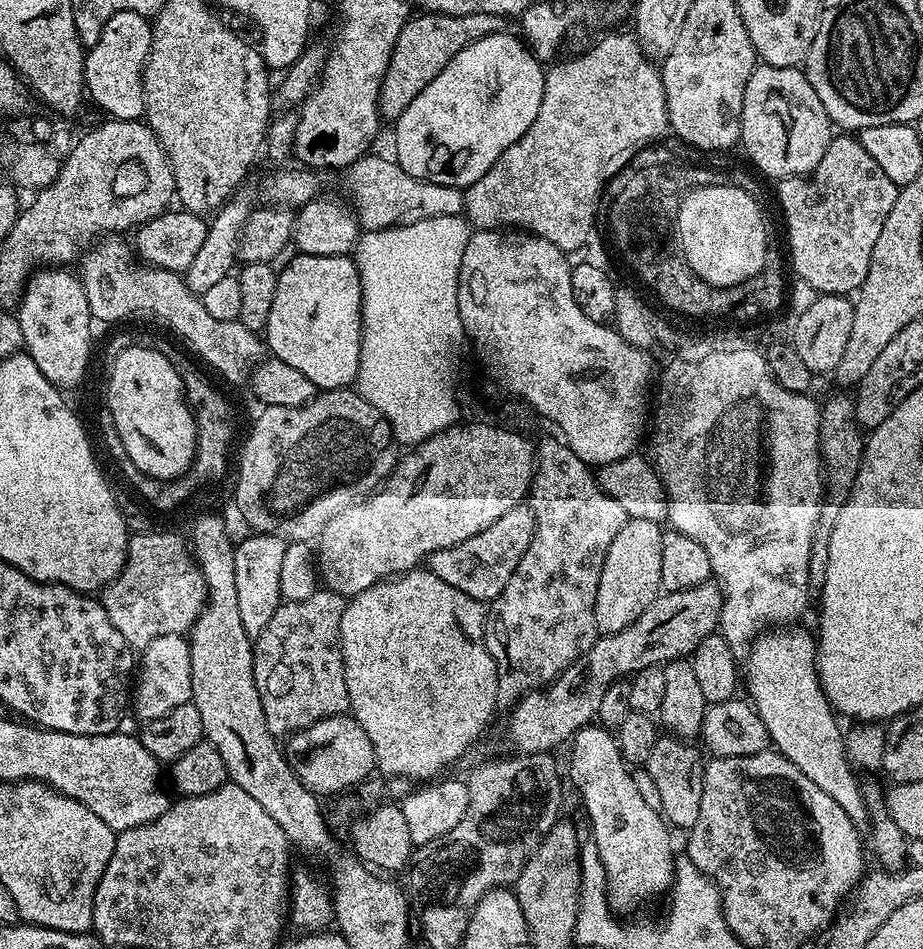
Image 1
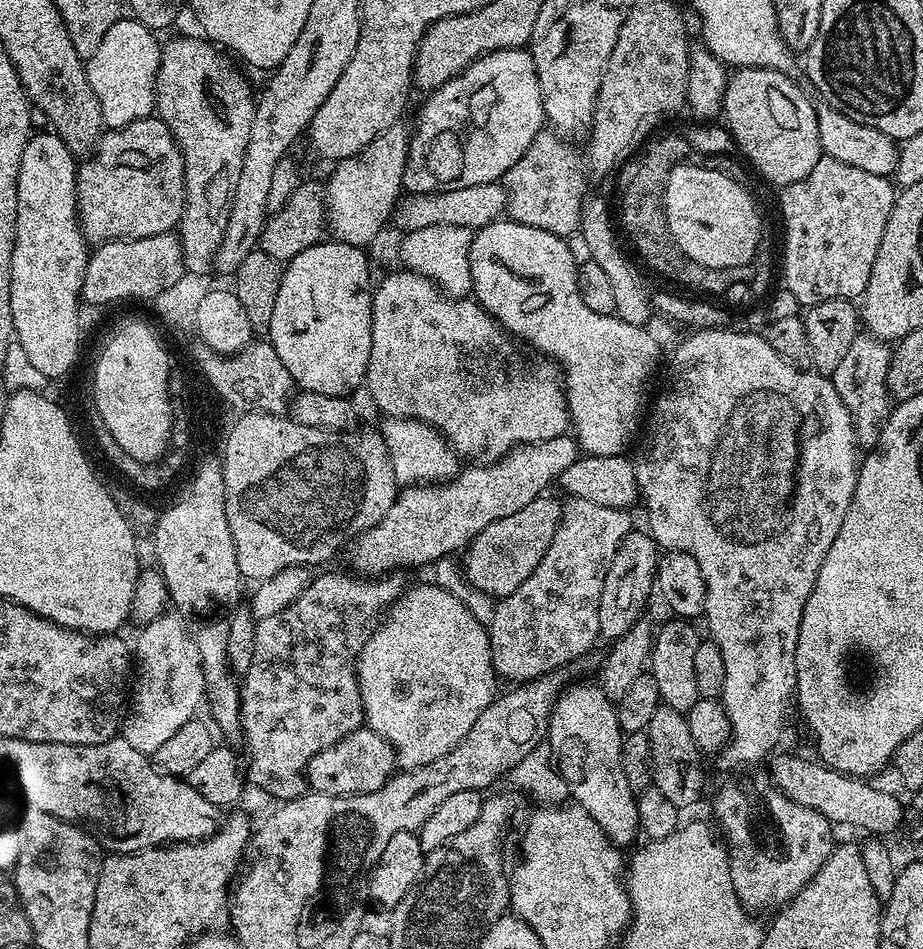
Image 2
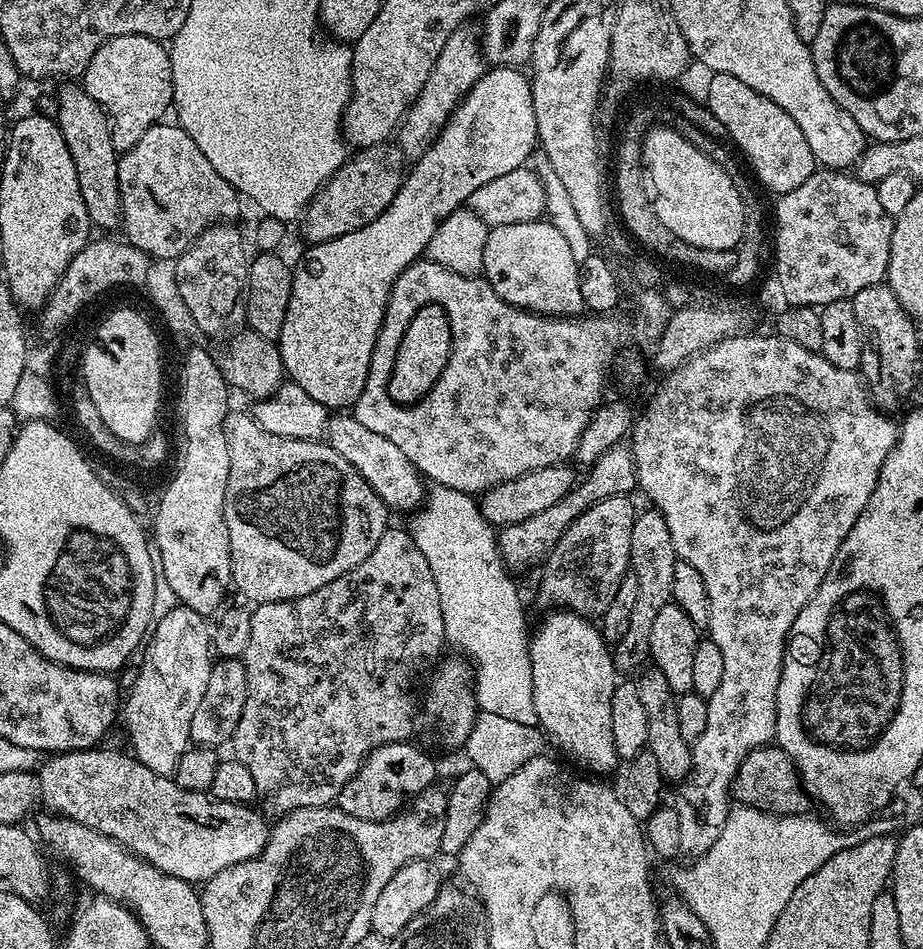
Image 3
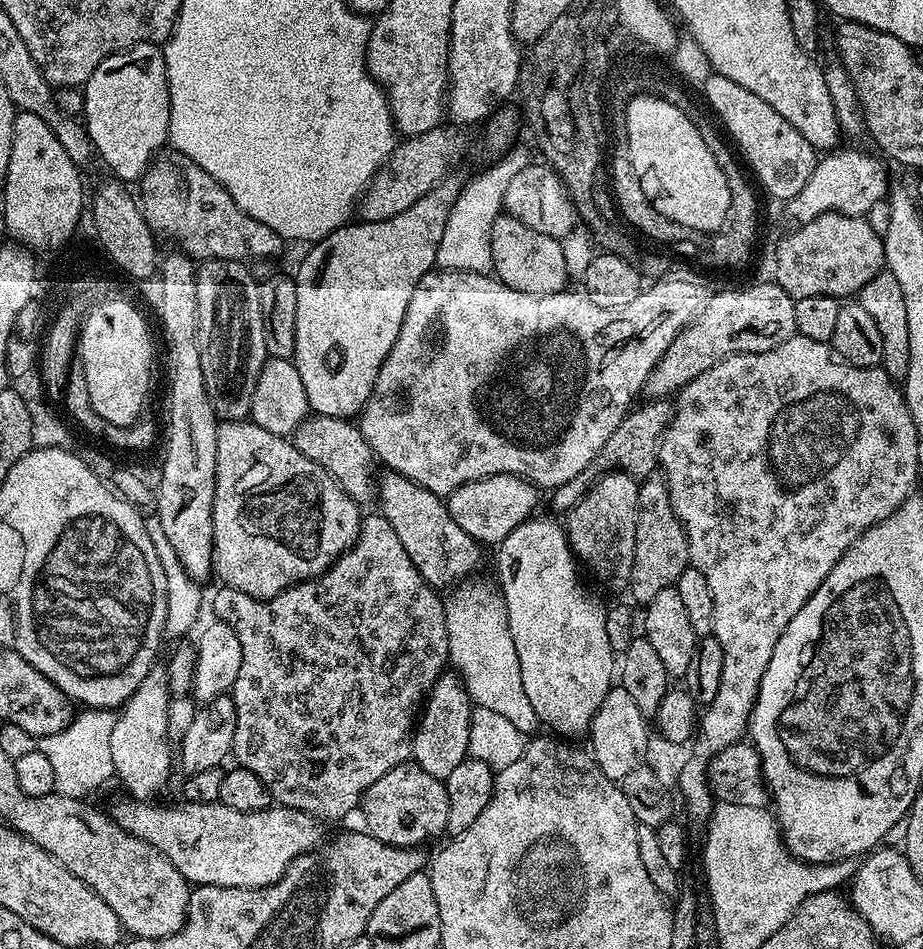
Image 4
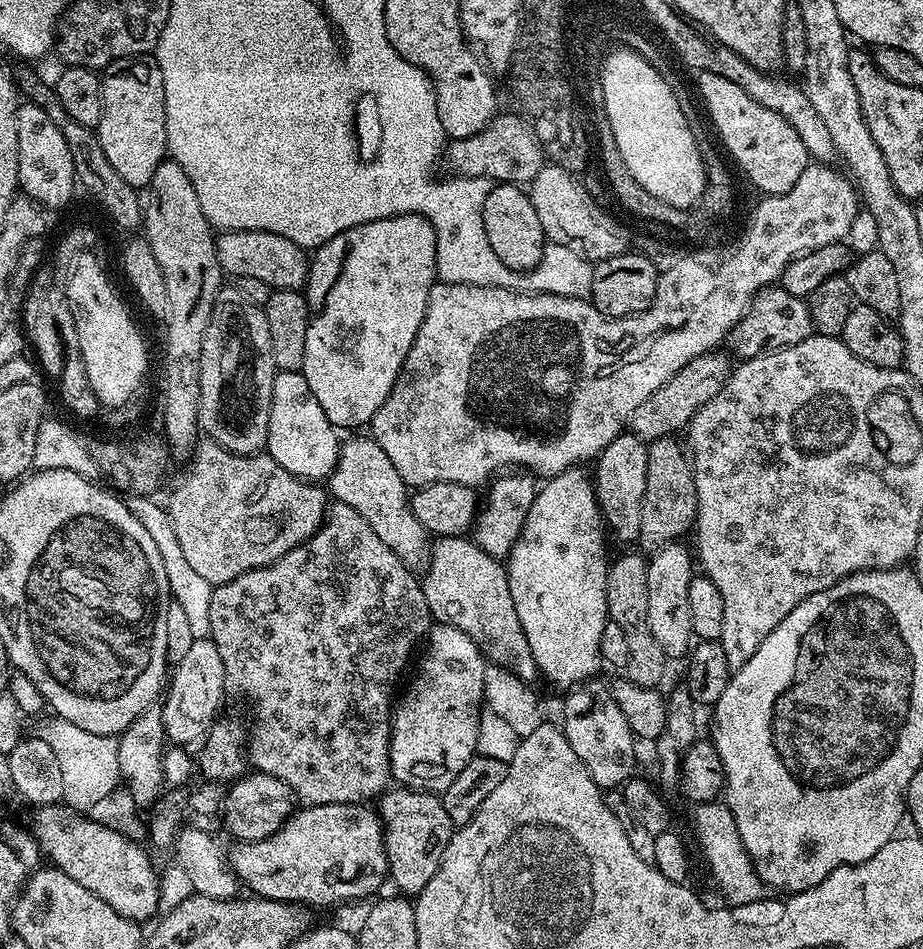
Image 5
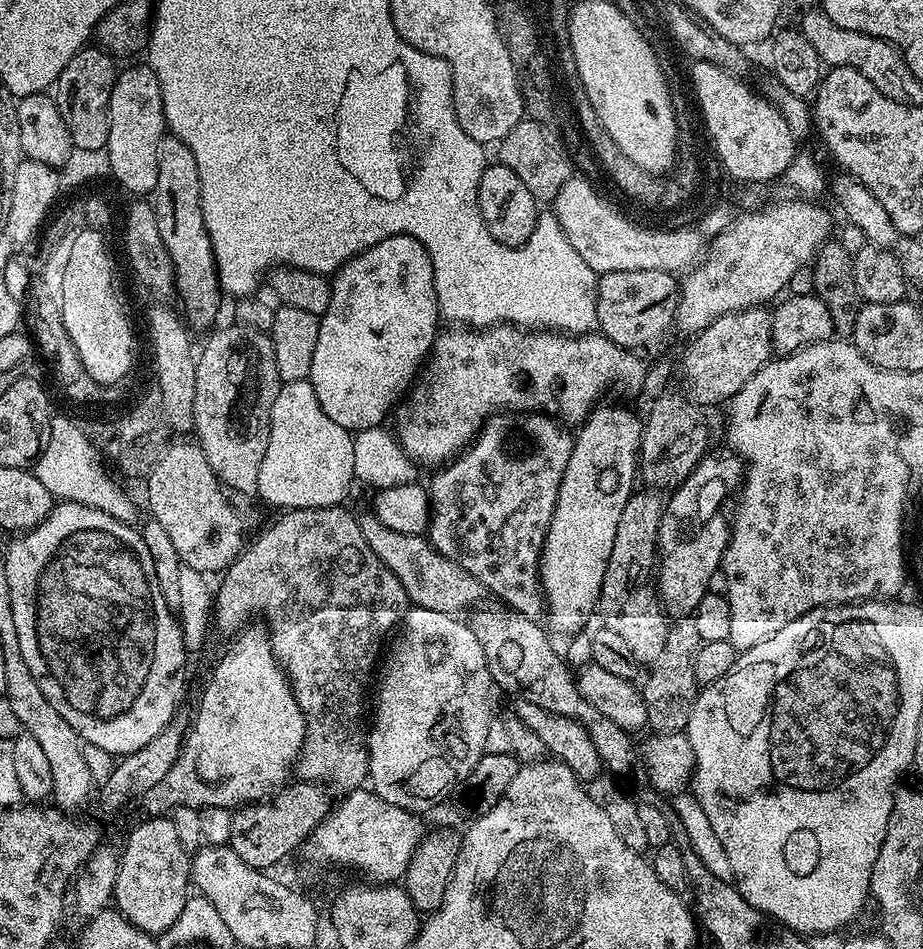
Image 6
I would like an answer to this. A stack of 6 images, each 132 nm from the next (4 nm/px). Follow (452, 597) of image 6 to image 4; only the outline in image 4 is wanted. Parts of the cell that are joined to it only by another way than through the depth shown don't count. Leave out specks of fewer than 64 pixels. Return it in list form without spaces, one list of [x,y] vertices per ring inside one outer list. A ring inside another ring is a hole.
[[[309,415],[296,428],[294,443],[298,450],[302,450],[302,454],[306,454],[306,458],[325,468],[338,482],[338,486],[342,486],[342,490],[346,490],[346,494],[350,494],[356,501],[364,502],[371,492],[373,495],[374,457],[366,438],[351,419],[342,416]]]

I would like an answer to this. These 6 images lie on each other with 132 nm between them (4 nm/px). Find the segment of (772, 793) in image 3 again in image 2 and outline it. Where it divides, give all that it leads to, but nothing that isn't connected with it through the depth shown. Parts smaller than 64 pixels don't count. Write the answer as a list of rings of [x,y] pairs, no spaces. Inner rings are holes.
[[[780,756],[771,757],[772,776],[771,783],[779,788],[786,798],[806,806],[810,810],[818,810],[833,825],[849,824],[852,828],[861,828],[868,834],[880,834],[876,832],[892,832],[904,820],[904,808],[900,796],[882,794],[882,790],[874,790],[870,782],[855,776],[843,776],[823,762],[815,759],[807,760],[804,756]]]

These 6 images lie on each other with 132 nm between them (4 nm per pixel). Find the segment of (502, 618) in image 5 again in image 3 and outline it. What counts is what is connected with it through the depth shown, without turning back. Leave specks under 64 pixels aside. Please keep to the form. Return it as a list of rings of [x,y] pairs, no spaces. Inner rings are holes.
[[[340,410],[329,415],[326,443],[338,450],[338,454],[342,454],[342,458],[346,458],[346,462],[350,462],[350,466],[354,466],[354,470],[358,470],[362,478],[366,478],[370,490],[374,490],[374,494],[378,494],[378,498],[382,498],[384,505],[393,513],[411,514],[420,507],[426,495],[426,486],[410,458],[406,458],[406,454],[402,454],[402,450],[398,450],[394,442],[382,438],[382,434],[377,434],[375,430],[362,426],[362,422],[358,422],[351,411]]]

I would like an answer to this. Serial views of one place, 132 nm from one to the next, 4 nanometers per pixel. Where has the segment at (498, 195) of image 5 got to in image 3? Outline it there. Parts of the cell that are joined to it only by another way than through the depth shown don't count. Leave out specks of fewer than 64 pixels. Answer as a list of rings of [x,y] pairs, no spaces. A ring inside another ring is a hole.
[[[541,218],[510,226],[488,229],[486,250],[482,254],[483,279],[508,304],[524,308],[537,316],[576,318],[585,311],[582,290],[578,290],[580,266],[566,243],[563,227],[547,224]]]

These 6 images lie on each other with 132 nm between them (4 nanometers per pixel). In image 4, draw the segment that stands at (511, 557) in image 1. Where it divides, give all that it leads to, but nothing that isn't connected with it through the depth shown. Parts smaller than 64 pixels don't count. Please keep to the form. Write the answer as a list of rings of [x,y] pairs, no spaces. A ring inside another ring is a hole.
[[[667,399],[648,400],[644,402],[644,405],[642,404],[635,410],[629,411],[618,426],[618,430],[614,430],[614,434],[610,434],[606,446],[602,446],[602,450],[594,458],[591,468],[578,474],[578,478],[570,478],[570,482],[558,486],[551,493],[552,504],[561,514],[571,510],[588,493],[589,488],[596,483],[598,474],[619,470],[625,472],[627,476],[647,478],[657,471],[660,458],[660,439],[668,429],[668,423],[672,421],[674,408]]]

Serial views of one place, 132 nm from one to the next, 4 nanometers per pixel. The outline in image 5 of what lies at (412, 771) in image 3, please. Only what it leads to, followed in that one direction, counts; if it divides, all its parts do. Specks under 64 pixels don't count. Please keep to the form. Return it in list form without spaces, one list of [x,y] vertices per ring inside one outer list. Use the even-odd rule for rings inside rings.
[[[392,786],[379,797],[378,811],[384,823],[384,845],[388,851],[391,883],[396,883],[405,897],[415,898],[434,878],[440,868],[442,854],[452,837],[454,826],[439,795],[418,792],[414,788]]]

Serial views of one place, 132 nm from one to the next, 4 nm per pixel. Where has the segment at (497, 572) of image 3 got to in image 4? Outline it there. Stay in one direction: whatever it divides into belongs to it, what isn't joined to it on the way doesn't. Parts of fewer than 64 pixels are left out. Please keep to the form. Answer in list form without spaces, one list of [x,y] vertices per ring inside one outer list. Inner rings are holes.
[[[461,583],[451,593],[453,596],[444,600],[451,667],[458,673],[475,707],[502,714],[525,734],[535,733],[541,722],[534,714],[534,706],[530,706],[530,698],[526,698],[526,690],[522,690],[522,670],[518,666],[514,638],[508,629],[506,602],[495,587],[472,583]]]

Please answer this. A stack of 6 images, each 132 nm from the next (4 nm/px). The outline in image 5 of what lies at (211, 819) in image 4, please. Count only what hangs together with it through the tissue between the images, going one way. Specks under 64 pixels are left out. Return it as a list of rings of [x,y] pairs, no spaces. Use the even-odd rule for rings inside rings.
[[[310,804],[293,811],[288,821],[265,840],[249,840],[231,849],[230,863],[237,881],[248,883],[249,893],[266,900],[308,902],[316,908],[344,904],[347,900],[375,897],[389,879],[388,851],[384,845],[384,823],[375,807],[363,804]]]

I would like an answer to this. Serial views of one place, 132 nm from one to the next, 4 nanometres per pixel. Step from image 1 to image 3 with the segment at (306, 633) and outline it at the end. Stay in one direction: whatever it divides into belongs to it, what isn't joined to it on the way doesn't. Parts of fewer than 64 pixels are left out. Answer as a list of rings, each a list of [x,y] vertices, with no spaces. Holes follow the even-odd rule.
[[[389,527],[388,531],[382,534],[382,538],[378,538],[378,546],[374,546],[366,562],[358,562],[354,570],[342,574],[342,578],[334,578],[334,582],[322,586],[322,590],[314,590],[314,594],[306,594],[297,600],[257,604],[251,609],[250,642],[242,657],[246,670],[246,706],[242,710],[242,718],[238,718],[238,730],[234,730],[230,748],[236,751],[233,752],[235,759],[240,760],[246,770],[250,770],[259,807],[265,813],[283,814],[299,808],[329,807],[375,748],[383,744],[399,744],[411,737],[408,735],[416,724],[416,716],[418,720],[418,696],[417,693],[416,696],[412,693],[412,683],[419,672],[427,673],[441,659],[440,651],[446,648],[446,641],[442,602],[438,598],[438,585],[434,583],[434,574],[430,574],[430,566],[422,555],[422,550],[418,550],[418,546],[413,542],[411,532],[400,528]]]

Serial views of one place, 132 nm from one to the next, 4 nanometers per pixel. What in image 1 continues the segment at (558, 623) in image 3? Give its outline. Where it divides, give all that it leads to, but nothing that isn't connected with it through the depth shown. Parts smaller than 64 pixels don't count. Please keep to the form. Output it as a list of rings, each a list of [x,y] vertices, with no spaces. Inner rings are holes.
[[[603,726],[580,728],[570,741],[572,757],[566,764],[566,772],[572,775],[580,796],[584,799],[584,812],[592,827],[591,840],[598,846],[602,864],[608,875],[608,902],[617,913],[624,914],[640,904],[643,896],[660,896],[669,891],[676,874],[677,857],[672,857],[672,840],[668,837],[669,825],[654,806],[650,806],[638,794],[638,786],[633,769],[620,753],[619,739]]]

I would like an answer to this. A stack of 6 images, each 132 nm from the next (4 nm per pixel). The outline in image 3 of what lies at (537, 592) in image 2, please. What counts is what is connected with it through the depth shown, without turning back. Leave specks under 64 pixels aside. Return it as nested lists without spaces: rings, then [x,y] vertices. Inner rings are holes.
[[[611,496],[590,506],[558,538],[542,564],[540,600],[545,609],[573,612],[585,618],[603,616],[618,586],[630,572],[630,530],[634,530],[637,514],[630,501],[628,496]]]

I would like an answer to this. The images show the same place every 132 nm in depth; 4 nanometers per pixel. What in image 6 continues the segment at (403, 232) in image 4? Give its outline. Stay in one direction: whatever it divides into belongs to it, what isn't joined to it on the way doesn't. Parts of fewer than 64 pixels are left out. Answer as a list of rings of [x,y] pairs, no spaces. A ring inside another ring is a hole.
[[[391,236],[366,251],[359,252],[357,256],[351,256],[349,260],[331,277],[332,293],[330,294],[330,306],[326,306],[324,315],[320,317],[318,326],[318,343],[314,346],[314,362],[310,366],[308,380],[317,394],[318,402],[322,410],[326,412],[327,418],[336,422],[350,433],[358,433],[367,428],[379,428],[385,423],[384,415],[391,413],[397,407],[398,401],[412,387],[422,365],[427,361],[432,344],[436,341],[438,329],[442,324],[442,313],[440,301],[436,294],[436,283],[434,282],[434,270],[430,262],[430,254],[413,236]]]

